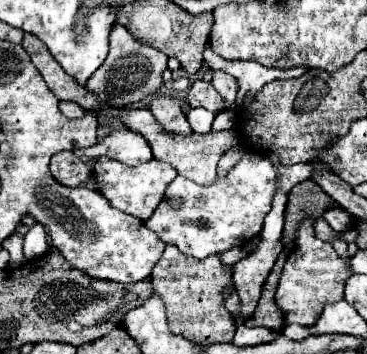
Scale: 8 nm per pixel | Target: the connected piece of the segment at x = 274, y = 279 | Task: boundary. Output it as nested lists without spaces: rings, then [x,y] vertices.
[[[282,251],[278,255],[278,261],[276,261],[272,273],[268,275],[268,279],[264,283],[262,297],[258,301],[258,307],[256,307],[254,315],[244,325],[248,325],[248,327],[268,327],[272,331],[282,331],[282,327],[284,327],[284,315],[282,315],[282,311],[278,309],[278,305],[274,301],[274,293],[276,293],[278,279],[280,279],[280,273],[282,273],[282,267],[284,267],[286,259],[288,259],[288,253]]]

